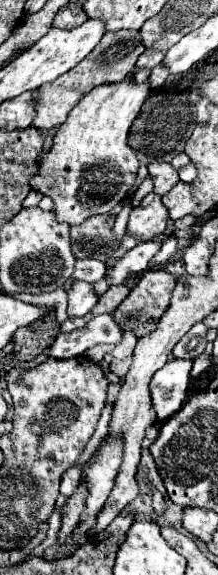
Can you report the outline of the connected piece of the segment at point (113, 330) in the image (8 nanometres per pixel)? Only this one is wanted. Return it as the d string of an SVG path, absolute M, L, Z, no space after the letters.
M110 314L94 316L84 328L68 332L68 334L58 334L54 344L50 346L48 354L52 358L74 358L82 356L88 348L96 344L116 344L122 336L120 326L114 322Z

